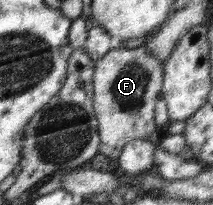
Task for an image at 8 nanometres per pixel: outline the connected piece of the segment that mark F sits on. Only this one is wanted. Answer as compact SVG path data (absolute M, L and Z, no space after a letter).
M119 46L96 61L92 79L92 106L98 121L100 158L109 158L113 164L123 147L135 139L149 139L157 130L154 111L162 91L164 66L162 61L143 46Z

